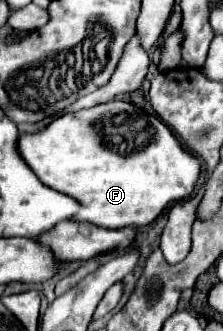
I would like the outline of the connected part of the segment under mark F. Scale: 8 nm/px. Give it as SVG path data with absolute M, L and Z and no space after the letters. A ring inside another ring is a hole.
M123 100L63 114L47 124L41 132L21 134L17 140L17 150L33 174L41 178L41 182L81 202L81 214L73 218L75 222L89 222L101 228L151 224L163 208L171 206L173 202L181 202L195 192L201 172L201 162L181 146L181 142L157 116Z

